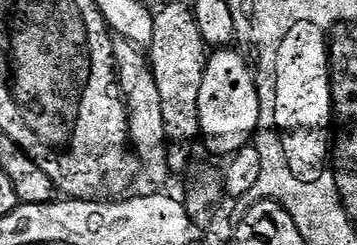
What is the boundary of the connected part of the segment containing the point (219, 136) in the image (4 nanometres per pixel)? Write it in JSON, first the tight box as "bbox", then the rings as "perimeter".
{"bbox":[199,48,260,156],"perimeter":[[[234,48],[215,49],[209,55],[199,98],[201,137],[206,138],[207,148],[227,156],[237,154],[255,137],[260,108],[258,86],[251,63],[246,63]]]}

